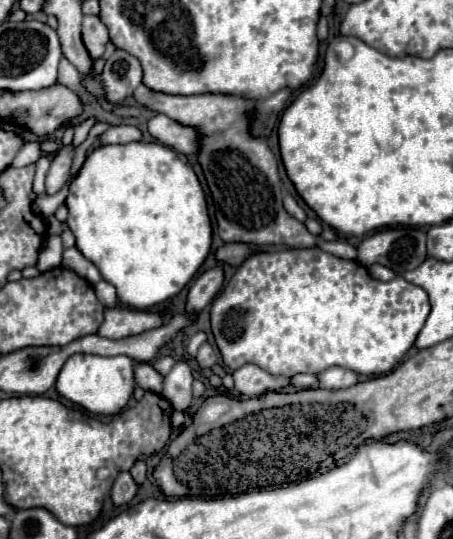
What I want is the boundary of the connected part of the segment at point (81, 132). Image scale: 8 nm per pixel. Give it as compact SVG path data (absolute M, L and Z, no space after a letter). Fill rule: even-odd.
M87 119L87 121L83 121L83 123L75 129L75 135L73 135L73 145L75 145L75 147L79 147L79 145L87 139L87 133L89 133L89 129L93 127L93 123L95 123L93 119Z

